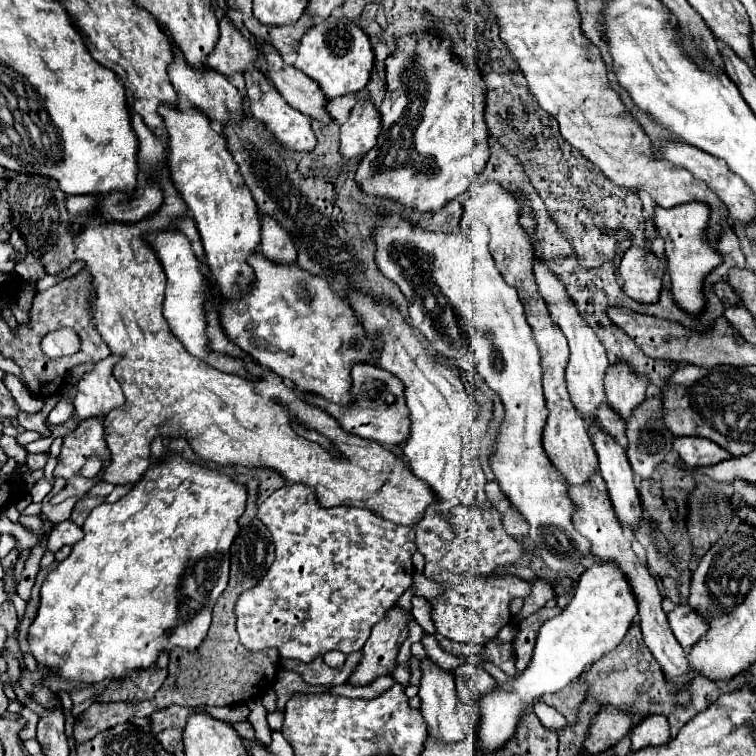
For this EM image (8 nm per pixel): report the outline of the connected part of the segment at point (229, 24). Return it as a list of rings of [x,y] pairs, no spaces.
[[[228,14],[220,18],[220,38],[218,46],[210,52],[210,58],[206,58],[206,64],[214,68],[216,72],[224,76],[242,74],[250,68],[254,68],[254,60],[258,56],[258,50],[252,42],[252,36],[248,30],[240,30]]]

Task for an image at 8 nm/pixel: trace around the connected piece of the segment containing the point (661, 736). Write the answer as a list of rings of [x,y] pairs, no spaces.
[[[662,714],[646,716],[630,734],[632,738],[632,750],[640,750],[646,746],[660,746],[670,740],[668,720],[662,718]]]

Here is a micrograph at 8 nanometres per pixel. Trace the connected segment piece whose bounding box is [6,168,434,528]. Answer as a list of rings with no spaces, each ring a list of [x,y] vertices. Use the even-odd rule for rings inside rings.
[[[166,168],[156,176],[164,190],[164,204],[152,218],[138,224],[98,220],[94,216],[94,196],[66,196],[50,178],[6,174],[10,178],[6,186],[10,192],[12,226],[20,230],[30,248],[44,250],[38,262],[46,266],[48,274],[58,274],[74,260],[86,262],[86,270],[92,274],[96,288],[92,298],[96,330],[108,342],[112,354],[122,356],[112,374],[120,382],[126,402],[122,410],[114,410],[118,414],[106,414],[104,418],[104,440],[110,450],[110,462],[104,464],[98,456],[90,456],[80,470],[82,476],[92,480],[102,472],[102,482],[114,486],[136,484],[150,466],[150,442],[156,436],[182,436],[204,460],[266,466],[278,470],[292,484],[316,488],[318,502],[324,508],[368,508],[384,520],[410,528],[424,518],[428,506],[434,504],[430,486],[418,482],[408,464],[386,446],[342,430],[332,416],[296,396],[280,376],[258,364],[246,362],[250,374],[260,378],[254,382],[238,374],[220,372],[204,360],[190,356],[172,334],[162,316],[166,276],[154,250],[142,240],[142,234],[170,228],[172,220],[188,214],[184,200],[172,182],[168,182]],[[76,216],[84,218],[80,234],[70,232],[70,220]],[[274,398],[280,398],[282,404],[278,406]],[[290,416],[324,434],[344,456],[330,456],[316,442],[306,442],[306,438],[292,430]],[[170,422],[174,422],[174,430],[162,430],[164,424]]]

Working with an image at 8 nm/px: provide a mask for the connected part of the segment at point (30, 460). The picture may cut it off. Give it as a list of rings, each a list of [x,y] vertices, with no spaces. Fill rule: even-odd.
[[[28,454],[28,458],[26,458],[26,468],[28,468],[28,472],[42,470],[44,464],[46,464],[46,460],[48,460],[48,456],[44,456],[44,454]]]

